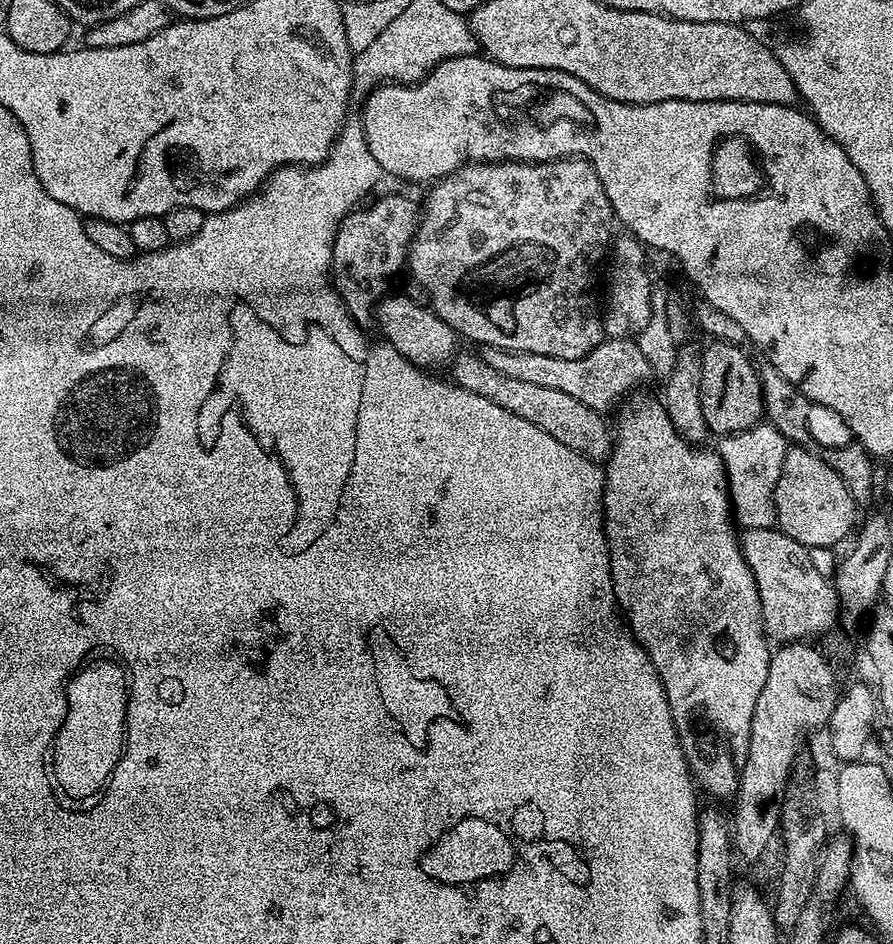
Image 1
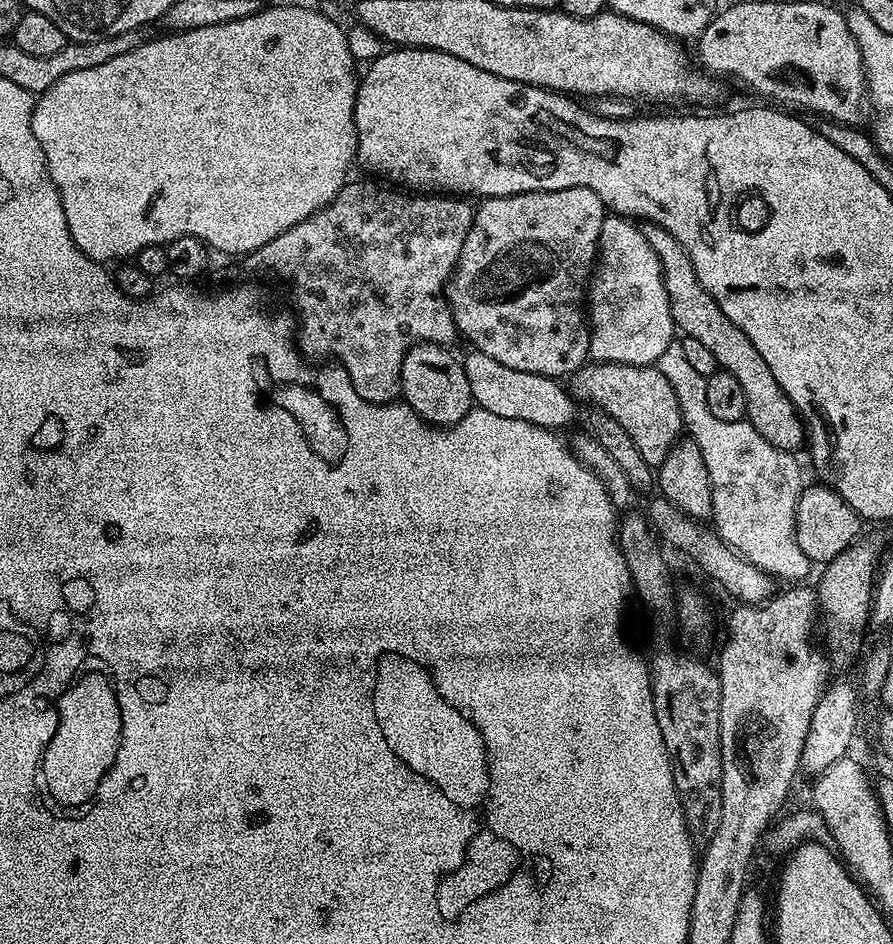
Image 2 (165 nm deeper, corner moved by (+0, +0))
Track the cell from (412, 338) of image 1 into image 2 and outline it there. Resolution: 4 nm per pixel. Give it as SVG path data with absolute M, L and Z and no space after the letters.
M426 342L416 344L415 347L407 352L407 356L403 360L402 374L400 375L401 397L403 401L410 405L423 420L429 424L435 424L437 427L451 427L453 424L457 424L474 406L470 382L468 382L465 374L464 365L449 352L451 351L443 345Z

